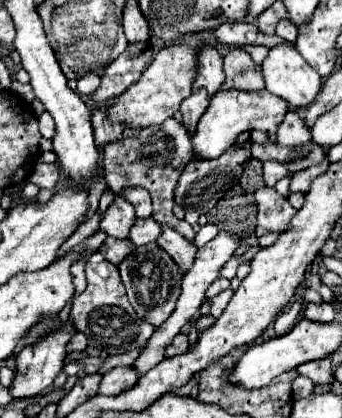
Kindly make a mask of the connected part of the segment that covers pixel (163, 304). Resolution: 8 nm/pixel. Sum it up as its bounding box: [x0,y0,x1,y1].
[118,242,184,326]

